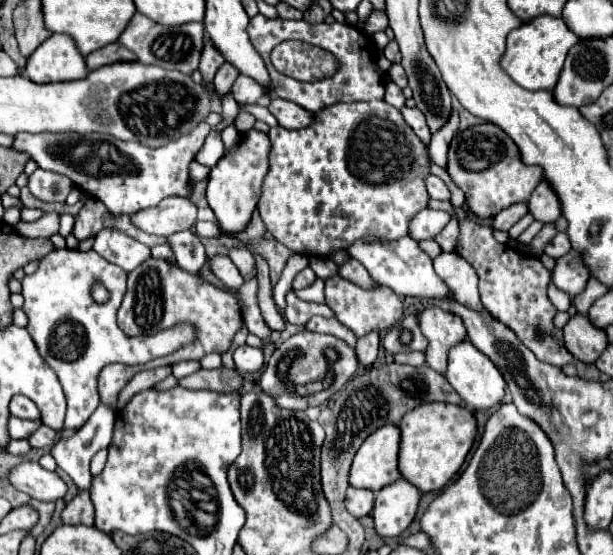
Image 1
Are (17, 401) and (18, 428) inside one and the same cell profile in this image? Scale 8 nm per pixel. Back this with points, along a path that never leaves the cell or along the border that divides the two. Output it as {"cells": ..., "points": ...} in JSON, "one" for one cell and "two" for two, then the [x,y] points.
{"cells":"two","points":[[11,416],[25,419],[29,418],[32,420],[40,418]]}

